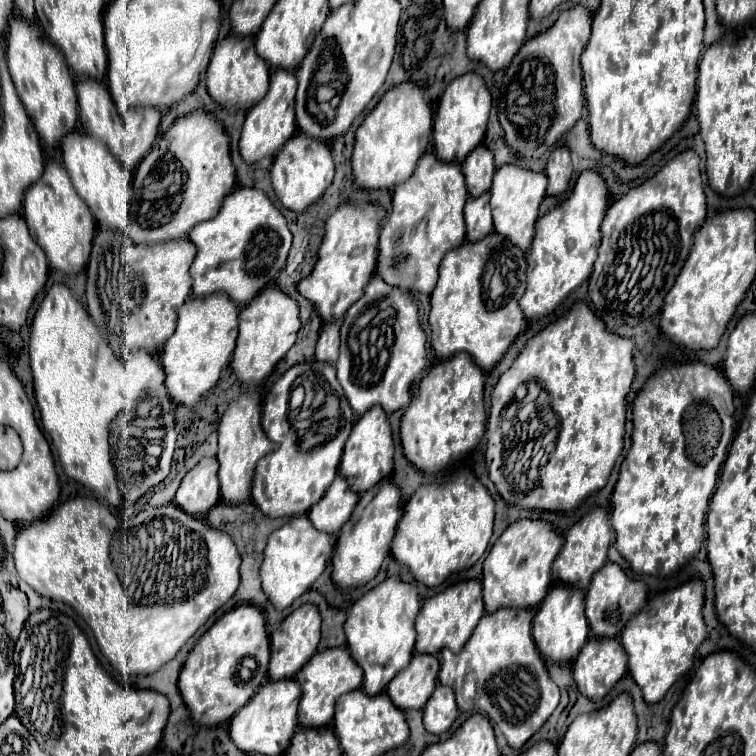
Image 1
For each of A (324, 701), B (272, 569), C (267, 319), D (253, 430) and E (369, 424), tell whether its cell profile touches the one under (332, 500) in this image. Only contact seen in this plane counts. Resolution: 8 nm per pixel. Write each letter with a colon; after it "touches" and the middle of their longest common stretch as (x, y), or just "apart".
A: apart
B: touches (318, 528)
C: apart
D: apart
E: touches (348, 483)

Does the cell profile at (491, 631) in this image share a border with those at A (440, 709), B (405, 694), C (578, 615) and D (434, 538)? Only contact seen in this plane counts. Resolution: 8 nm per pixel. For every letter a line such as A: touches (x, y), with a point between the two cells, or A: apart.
A: touches (454, 693)
B: touches (439, 668)
C: touches (534, 639)
D: apart

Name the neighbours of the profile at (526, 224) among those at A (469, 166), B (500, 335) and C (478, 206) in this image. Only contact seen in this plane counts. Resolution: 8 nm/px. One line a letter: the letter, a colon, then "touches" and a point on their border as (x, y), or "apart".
A: touches (492, 179)
B: touches (511, 241)
C: touches (491, 212)

